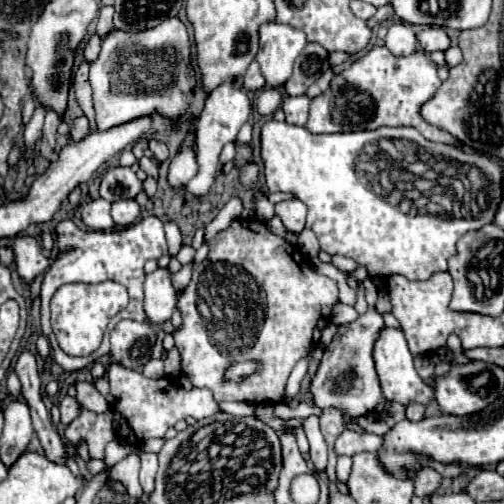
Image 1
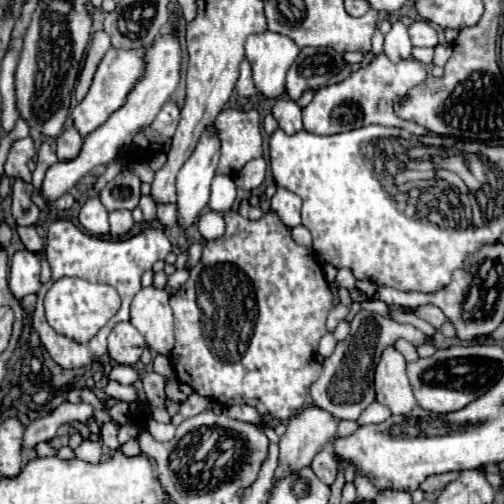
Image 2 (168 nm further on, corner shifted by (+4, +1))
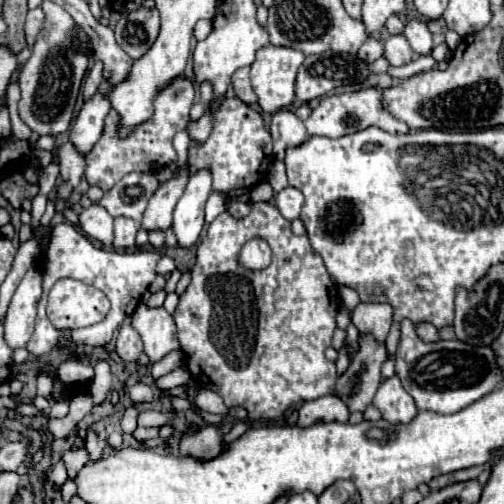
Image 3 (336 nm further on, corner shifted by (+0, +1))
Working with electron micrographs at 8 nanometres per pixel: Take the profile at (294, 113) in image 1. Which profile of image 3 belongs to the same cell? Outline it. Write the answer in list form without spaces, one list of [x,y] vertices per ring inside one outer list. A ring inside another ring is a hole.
[[[283,108],[273,114],[271,136],[273,136],[273,156],[277,160],[283,160],[285,148],[299,146],[309,138],[303,120],[289,108]]]

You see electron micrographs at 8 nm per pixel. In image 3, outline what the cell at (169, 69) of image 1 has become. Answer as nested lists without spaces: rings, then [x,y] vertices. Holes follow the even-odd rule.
[[[103,80],[99,90],[89,100],[85,100],[83,108],[77,114],[69,140],[75,144],[75,148],[81,154],[87,154],[93,148],[93,144],[101,138],[105,118],[111,110],[111,102],[107,100],[107,94],[111,92],[113,92],[113,86],[109,84],[109,80]]]

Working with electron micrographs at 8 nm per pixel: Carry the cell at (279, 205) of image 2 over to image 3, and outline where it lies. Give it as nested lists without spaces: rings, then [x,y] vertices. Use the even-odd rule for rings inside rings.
[[[285,188],[279,194],[275,194],[275,206],[279,208],[281,216],[287,220],[295,220],[301,216],[303,208],[303,194],[297,188]]]

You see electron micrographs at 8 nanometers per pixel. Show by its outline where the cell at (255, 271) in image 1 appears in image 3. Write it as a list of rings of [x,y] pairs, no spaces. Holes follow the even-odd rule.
[[[259,202],[247,218],[239,220],[227,212],[219,214],[209,224],[207,236],[197,248],[197,262],[191,268],[191,276],[191,284],[179,298],[173,318],[187,370],[201,388],[221,394],[229,408],[245,408],[249,420],[277,420],[289,408],[331,392],[337,370],[335,364],[325,358],[325,348],[331,346],[335,330],[335,316],[339,308],[337,288],[329,278],[321,256],[313,252],[309,238],[295,236],[291,232],[291,222],[285,220],[273,204]],[[251,238],[267,240],[273,258],[267,268],[249,272],[245,274],[247,280],[239,280],[237,252],[241,244]]]

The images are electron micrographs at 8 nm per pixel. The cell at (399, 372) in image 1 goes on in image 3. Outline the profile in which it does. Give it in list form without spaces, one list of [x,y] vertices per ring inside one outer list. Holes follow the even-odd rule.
[[[393,374],[391,378],[381,382],[381,386],[379,386],[379,390],[377,390],[375,398],[373,398],[373,404],[381,410],[383,418],[387,422],[391,422],[391,424],[409,422],[417,414],[415,400],[403,388],[397,374]]]

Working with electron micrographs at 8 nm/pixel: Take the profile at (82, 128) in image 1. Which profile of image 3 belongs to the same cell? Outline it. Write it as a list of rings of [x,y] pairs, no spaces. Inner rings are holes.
[[[65,142],[57,148],[57,160],[61,166],[61,178],[63,178],[63,184],[59,186],[57,196],[69,198],[71,190],[79,184],[85,172],[85,156],[71,142]]]

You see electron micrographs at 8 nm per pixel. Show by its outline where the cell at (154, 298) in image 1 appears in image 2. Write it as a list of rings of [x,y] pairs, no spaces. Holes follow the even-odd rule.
[[[155,286],[143,288],[131,302],[129,322],[143,334],[151,350],[163,356],[171,354],[175,344],[173,312],[165,290],[157,290]]]

